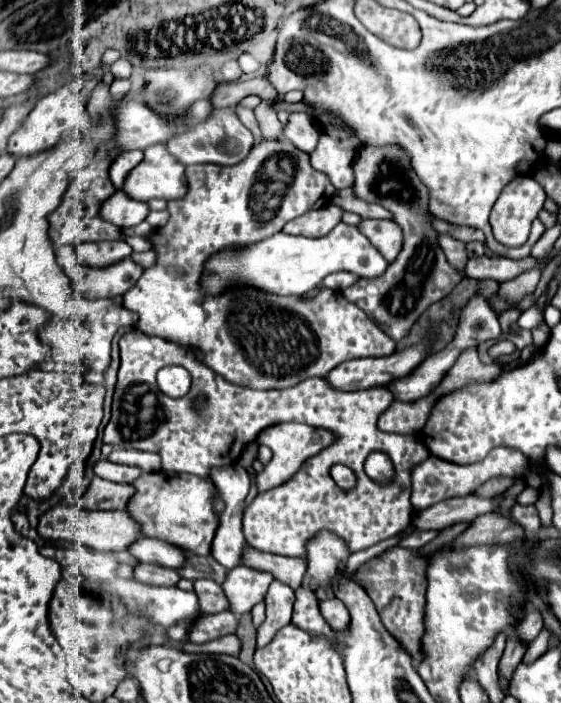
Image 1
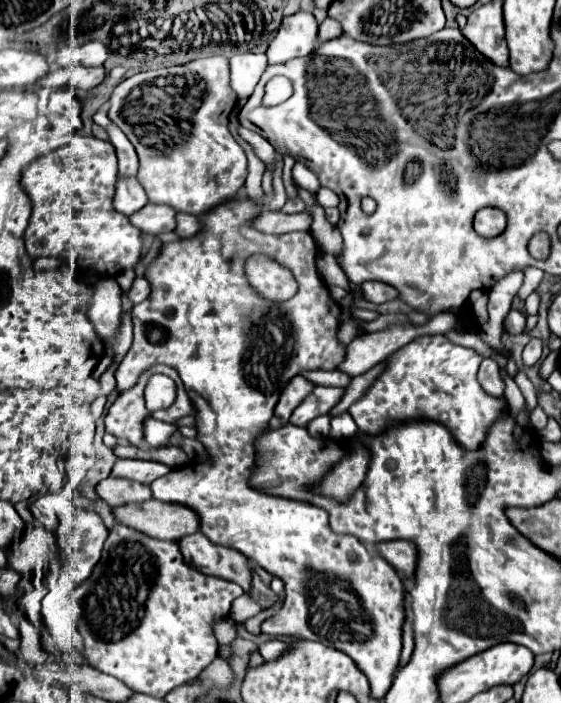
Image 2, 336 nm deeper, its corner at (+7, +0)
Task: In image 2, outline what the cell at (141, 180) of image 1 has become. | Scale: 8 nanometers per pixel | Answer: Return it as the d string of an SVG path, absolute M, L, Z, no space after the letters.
M226 57L196 59L186 65L166 67L158 71L144 71L124 79L110 97L108 117L132 141L138 157L138 181L152 203L170 205L176 211L200 215L214 205L232 199L246 181L244 149L228 131L228 115L236 105L236 93L230 87L230 69Z

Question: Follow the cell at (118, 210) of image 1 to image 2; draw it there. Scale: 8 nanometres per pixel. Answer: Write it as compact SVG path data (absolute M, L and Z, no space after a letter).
M148 203L148 205L144 205L138 213L134 213L134 217L128 217L128 219L130 219L130 223L132 223L134 227L138 227L142 233L158 235L158 233L162 233L162 231L172 231L172 229L176 227L174 215L176 215L176 211L170 209L168 205Z

